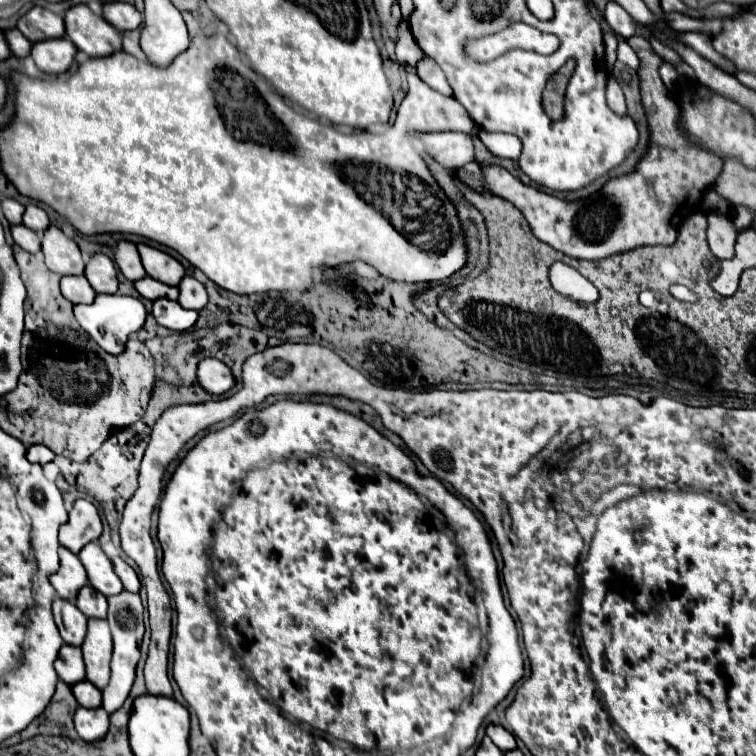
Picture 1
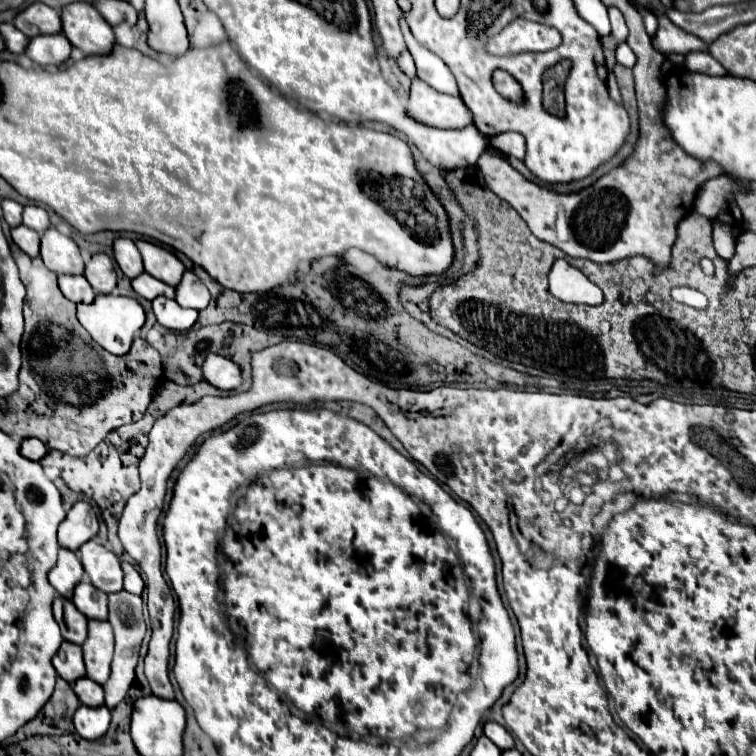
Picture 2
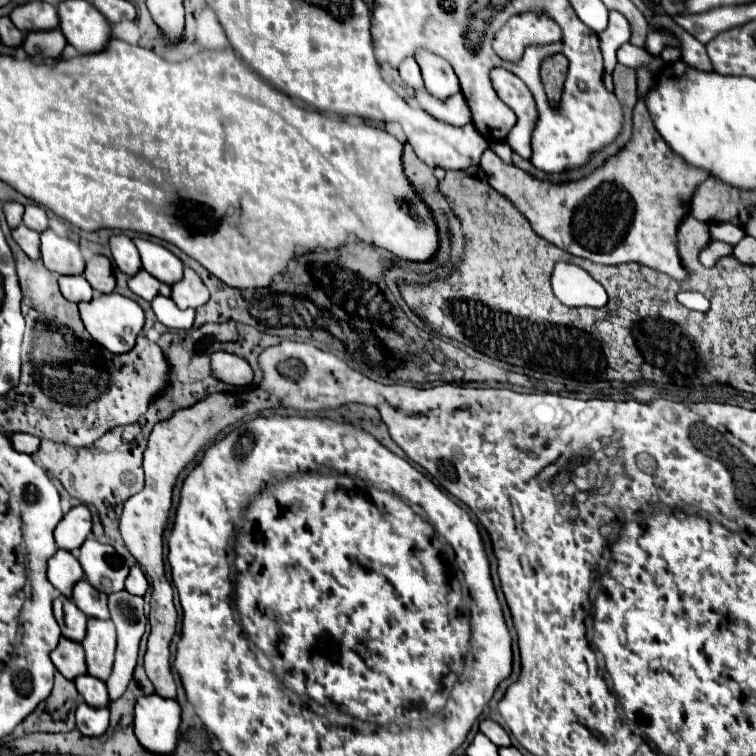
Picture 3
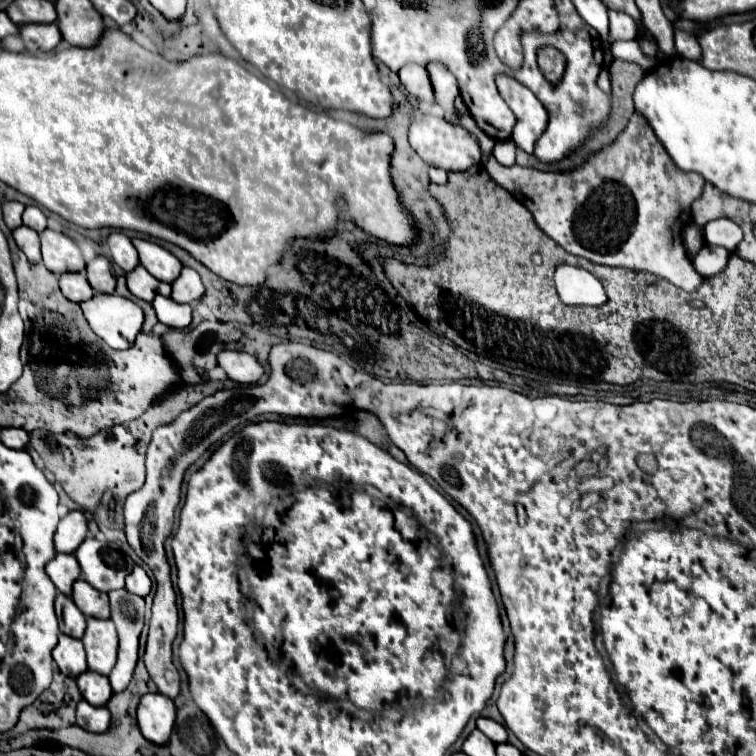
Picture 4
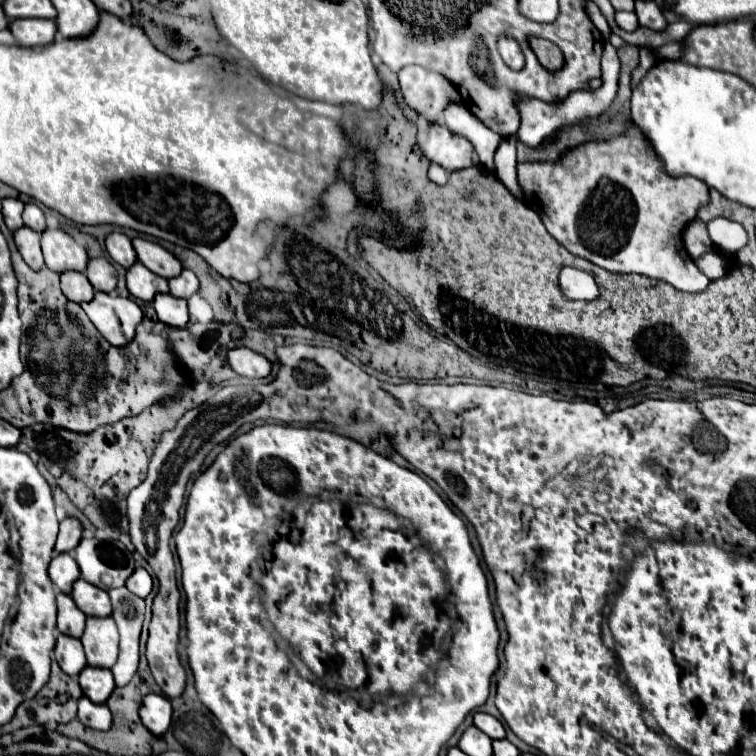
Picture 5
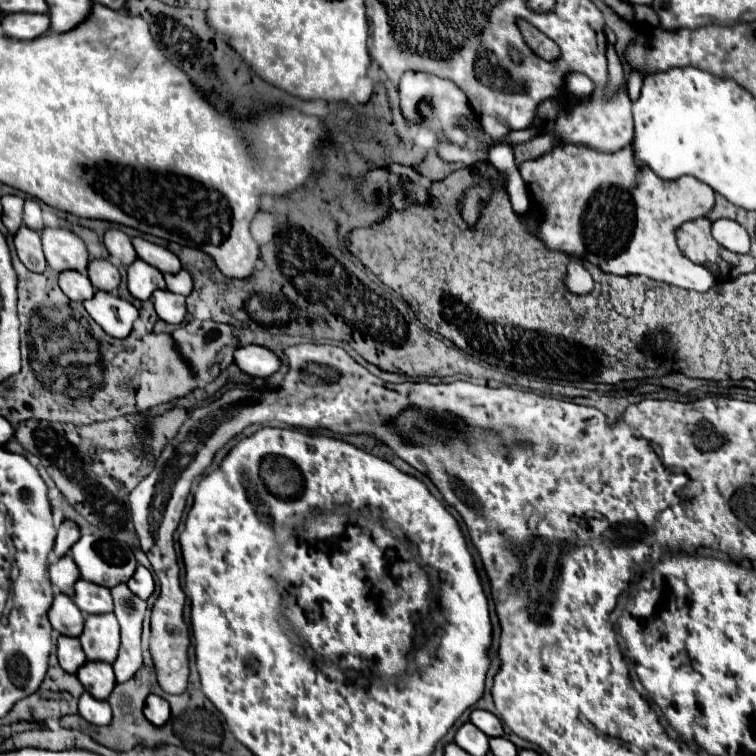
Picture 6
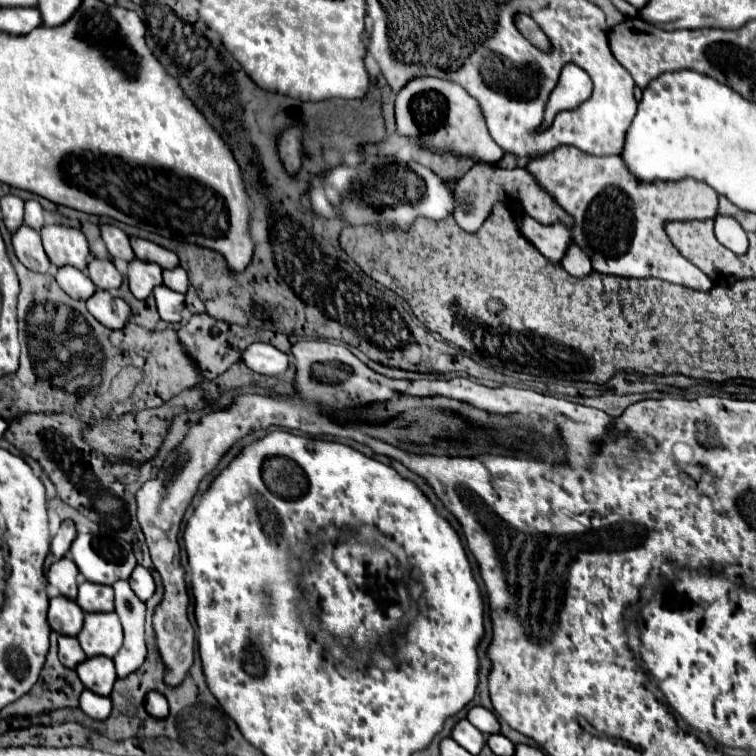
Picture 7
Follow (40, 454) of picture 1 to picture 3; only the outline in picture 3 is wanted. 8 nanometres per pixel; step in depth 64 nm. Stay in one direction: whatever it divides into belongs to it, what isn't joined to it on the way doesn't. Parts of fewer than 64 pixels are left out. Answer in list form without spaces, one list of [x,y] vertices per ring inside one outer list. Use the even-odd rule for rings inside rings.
[[[16,432],[12,436],[8,436],[12,442],[12,448],[16,452],[24,452],[24,454],[34,454],[38,450],[38,438],[24,434],[24,432]]]

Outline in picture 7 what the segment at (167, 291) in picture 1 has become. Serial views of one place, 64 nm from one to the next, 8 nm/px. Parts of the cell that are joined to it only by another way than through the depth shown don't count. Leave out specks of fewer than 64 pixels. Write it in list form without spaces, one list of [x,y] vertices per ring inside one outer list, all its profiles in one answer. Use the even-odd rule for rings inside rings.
[[[134,258],[128,264],[128,282],[130,282],[130,292],[138,300],[146,300],[152,288],[162,284],[162,268],[158,264],[140,262],[138,258]]]

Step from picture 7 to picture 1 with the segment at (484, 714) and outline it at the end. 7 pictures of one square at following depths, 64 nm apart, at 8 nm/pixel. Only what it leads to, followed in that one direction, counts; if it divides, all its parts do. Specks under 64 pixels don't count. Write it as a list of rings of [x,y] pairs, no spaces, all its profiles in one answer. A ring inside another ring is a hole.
[[[488,724],[486,726],[486,734],[490,736],[490,740],[502,750],[502,752],[508,752],[508,750],[514,750],[516,748],[516,738],[502,726],[498,724]]]

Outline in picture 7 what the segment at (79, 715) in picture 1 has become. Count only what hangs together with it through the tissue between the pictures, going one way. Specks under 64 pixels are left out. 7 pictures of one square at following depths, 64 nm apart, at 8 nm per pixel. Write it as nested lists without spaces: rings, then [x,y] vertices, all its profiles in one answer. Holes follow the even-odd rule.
[[[84,690],[80,696],[80,708],[94,720],[104,720],[108,718],[108,712],[112,710],[112,700],[110,696],[98,696],[90,690]]]

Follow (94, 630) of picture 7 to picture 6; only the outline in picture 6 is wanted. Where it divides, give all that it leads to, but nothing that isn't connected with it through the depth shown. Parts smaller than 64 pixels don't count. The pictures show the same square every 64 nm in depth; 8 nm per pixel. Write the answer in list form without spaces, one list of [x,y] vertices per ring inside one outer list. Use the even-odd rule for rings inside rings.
[[[114,612],[86,616],[80,644],[88,660],[104,660],[112,664],[120,648],[120,624]]]

